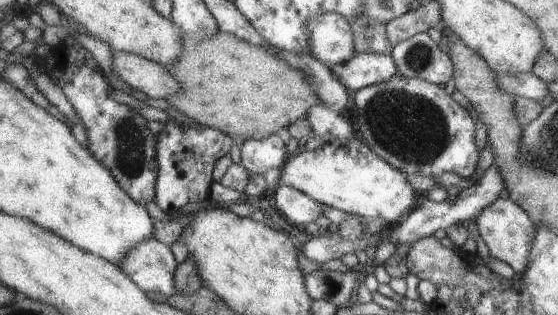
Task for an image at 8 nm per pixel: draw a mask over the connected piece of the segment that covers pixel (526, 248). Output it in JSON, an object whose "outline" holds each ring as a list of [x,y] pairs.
{"outline":[[[500,197],[489,207],[480,211],[480,214],[471,221],[475,223],[479,234],[487,242],[490,252],[495,258],[512,265],[516,273],[524,272],[528,268],[536,225],[525,208],[515,203],[515,200],[510,197],[506,199]]]}

